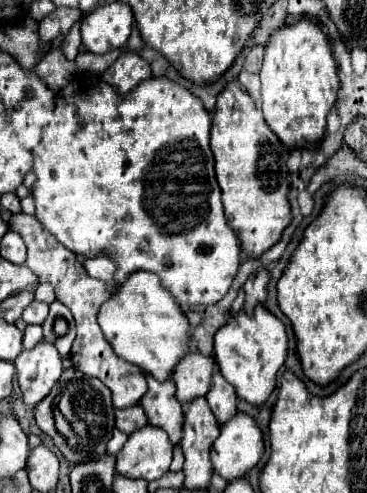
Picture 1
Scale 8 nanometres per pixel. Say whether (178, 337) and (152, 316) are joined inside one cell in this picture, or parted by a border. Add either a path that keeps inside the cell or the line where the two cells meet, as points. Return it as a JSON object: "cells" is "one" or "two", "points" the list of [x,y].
{"cells":"one","points":[[164,329]]}

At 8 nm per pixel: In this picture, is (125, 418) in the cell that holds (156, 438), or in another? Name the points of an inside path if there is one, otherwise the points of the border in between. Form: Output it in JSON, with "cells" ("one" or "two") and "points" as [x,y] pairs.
{"cells":"two","points":[[129,436],[132,433],[134,433],[136,429],[141,429],[142,427],[145,427],[148,424]]}

